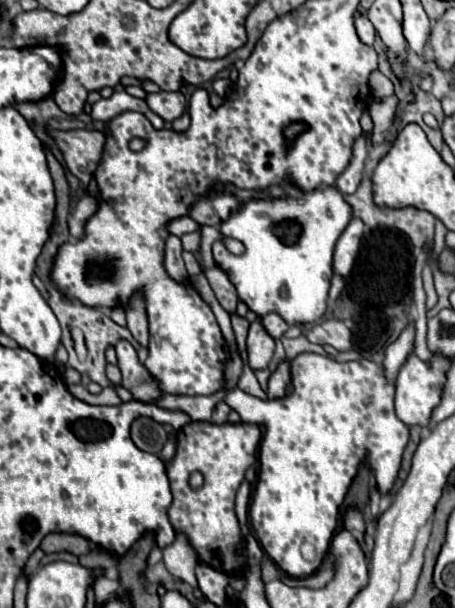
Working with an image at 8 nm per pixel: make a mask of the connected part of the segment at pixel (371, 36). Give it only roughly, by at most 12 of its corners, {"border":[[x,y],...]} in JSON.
{"border":[[365,16],[355,18],[361,42],[373,46],[375,28]]}

